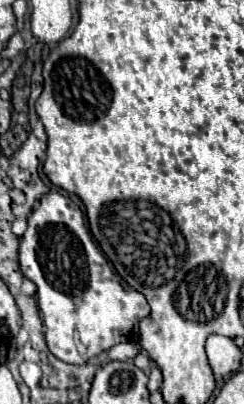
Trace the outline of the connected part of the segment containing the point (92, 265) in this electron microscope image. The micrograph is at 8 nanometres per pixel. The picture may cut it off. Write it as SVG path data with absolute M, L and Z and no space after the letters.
M61 191L45 193L21 237L19 265L37 287L35 299L45 323L47 347L65 363L83 365L117 343L137 341L141 319L151 315L143 293L123 287L108 262L87 231L81 209Z

